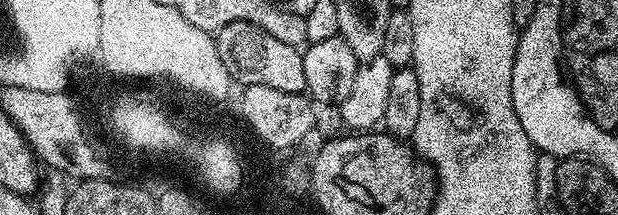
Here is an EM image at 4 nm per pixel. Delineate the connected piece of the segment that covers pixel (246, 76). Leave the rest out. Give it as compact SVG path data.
M237 25L226 29L216 36L215 42L219 49L219 57L223 65L227 65L227 73L234 84L241 83L242 88L266 87L275 89L284 95L300 96L305 91L305 78L303 77L303 54L298 48L283 45L263 31L251 25Z

